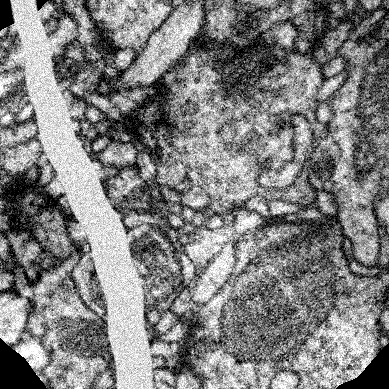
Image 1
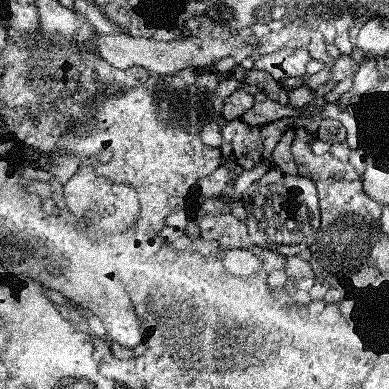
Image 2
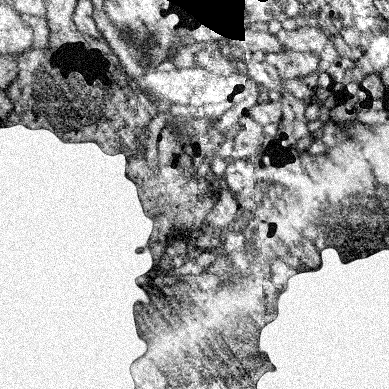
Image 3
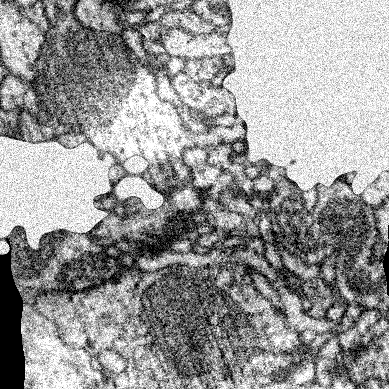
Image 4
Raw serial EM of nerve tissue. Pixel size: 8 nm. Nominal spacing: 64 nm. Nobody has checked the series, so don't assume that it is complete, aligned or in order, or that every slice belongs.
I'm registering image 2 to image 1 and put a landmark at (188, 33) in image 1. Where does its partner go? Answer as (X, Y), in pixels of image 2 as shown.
(104, 56)

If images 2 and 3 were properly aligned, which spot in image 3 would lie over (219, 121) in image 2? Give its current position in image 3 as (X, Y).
(226, 158)

